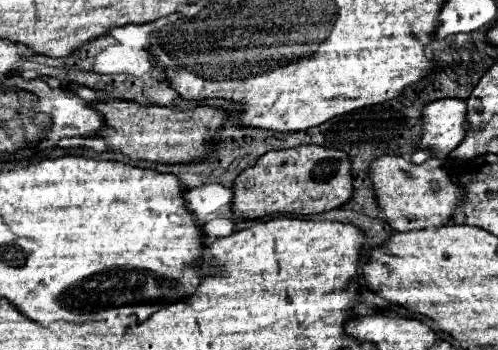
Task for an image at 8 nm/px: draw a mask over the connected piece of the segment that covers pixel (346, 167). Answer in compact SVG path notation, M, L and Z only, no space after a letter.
M319 146L271 150L235 178L231 212L241 220L257 220L277 214L321 214L341 208L351 198L351 182L351 160L341 150L327 150Z

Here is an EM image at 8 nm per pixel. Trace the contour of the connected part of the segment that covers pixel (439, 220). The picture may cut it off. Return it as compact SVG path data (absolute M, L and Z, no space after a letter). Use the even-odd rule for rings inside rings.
M379 156L369 166L369 178L381 210L381 220L397 232L445 226L451 222L453 208L463 200L463 188L451 182L445 162L437 158L415 166L401 156Z

